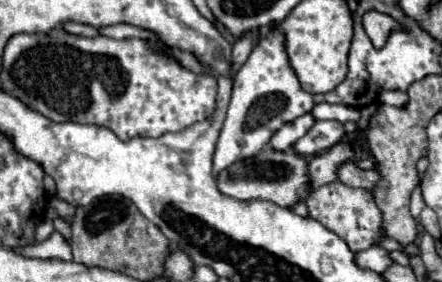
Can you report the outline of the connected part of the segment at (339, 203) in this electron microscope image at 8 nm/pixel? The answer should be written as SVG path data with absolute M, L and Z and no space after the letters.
M333 182L333 184L325 184L325 186L317 188L315 192L311 192L307 196L305 204L309 208L309 216L313 220L321 222L331 232L335 232L341 240L345 240L351 252L365 250L365 248L373 246L383 236L383 232L381 232L381 212L379 212L369 190L349 188L341 182Z

